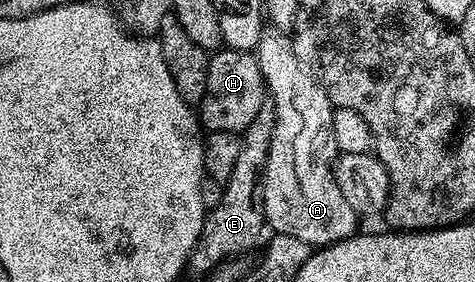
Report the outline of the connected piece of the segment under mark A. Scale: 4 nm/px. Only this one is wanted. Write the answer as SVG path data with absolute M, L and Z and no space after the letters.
M263 34L256 48L258 64L274 108L274 132L262 177L266 222L271 232L300 237L300 241L304 241L311 249L329 247L331 243L354 238L360 222L358 212L348 205L348 201L344 201L344 193L340 193L340 185L334 176L333 166L340 154L332 133L334 107L314 71L307 63L300 61L291 40L285 34L274 34L278 35Z

